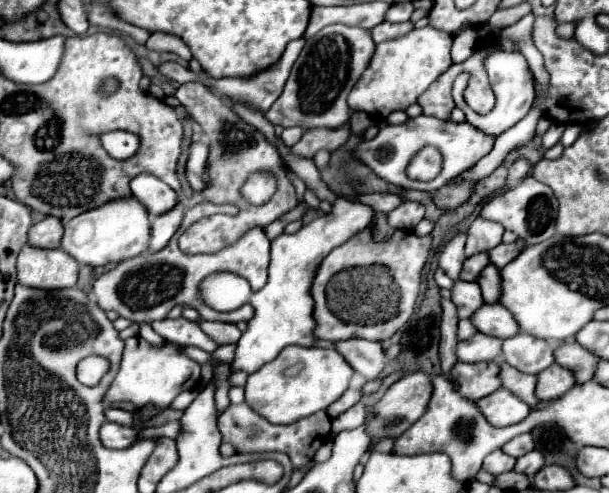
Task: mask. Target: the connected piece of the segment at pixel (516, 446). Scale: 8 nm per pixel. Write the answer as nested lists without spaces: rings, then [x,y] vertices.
[[[529,433],[517,435],[517,437],[513,437],[511,441],[507,441],[507,443],[503,445],[503,449],[505,449],[505,451],[521,451],[521,453],[507,453],[507,455],[511,455],[511,457],[521,457],[521,455],[525,455],[525,453],[529,453],[529,451],[533,449],[533,437],[531,437]]]

